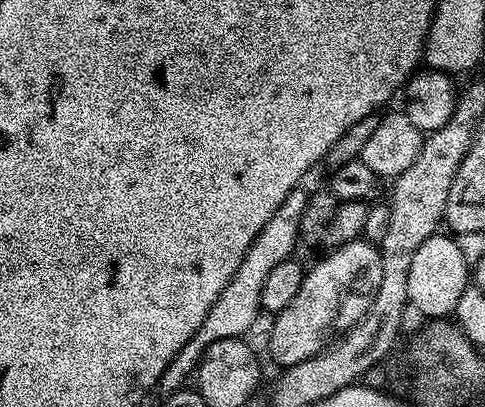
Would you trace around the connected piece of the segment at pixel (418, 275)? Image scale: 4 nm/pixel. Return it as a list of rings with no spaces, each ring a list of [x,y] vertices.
[[[436,234],[425,238],[417,254],[413,254],[413,262],[409,266],[409,294],[410,307],[415,308],[423,318],[447,318],[452,315],[461,299],[461,294],[469,286],[469,256],[463,253],[456,237],[451,234]]]

